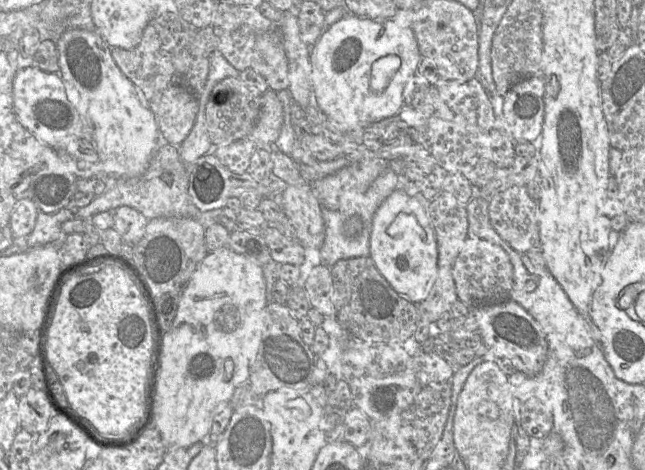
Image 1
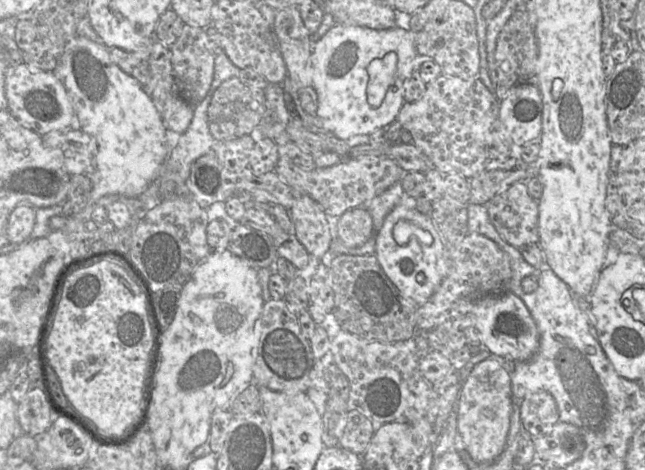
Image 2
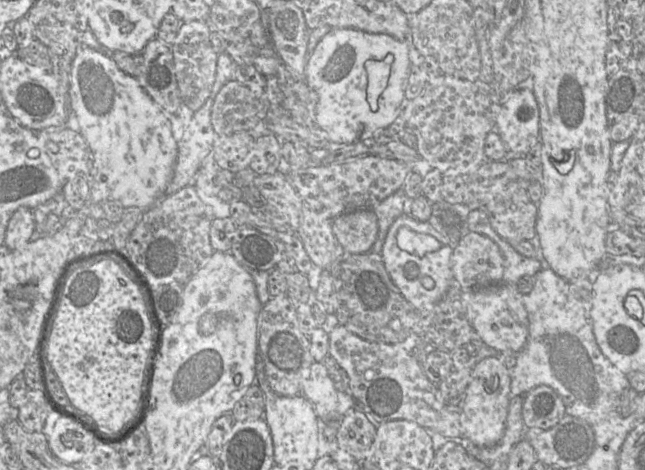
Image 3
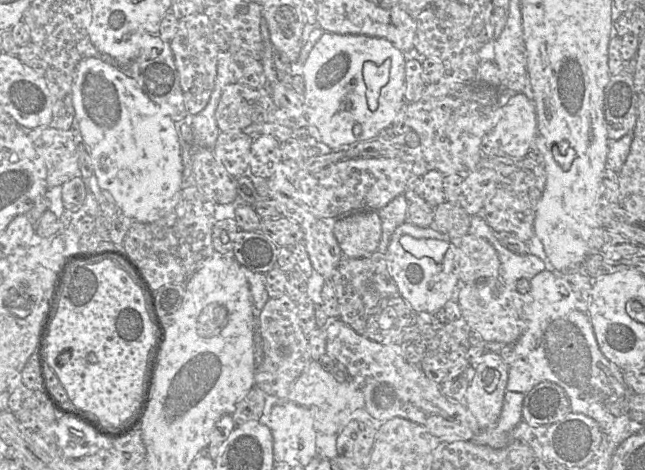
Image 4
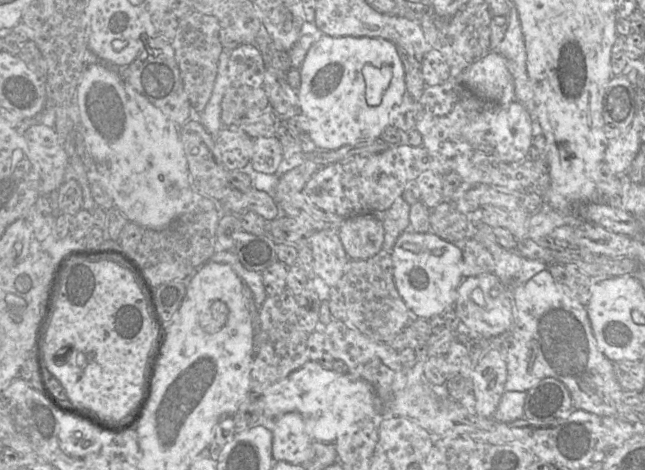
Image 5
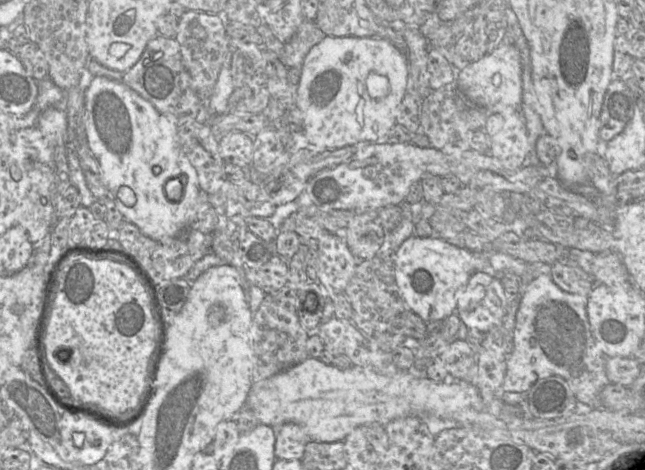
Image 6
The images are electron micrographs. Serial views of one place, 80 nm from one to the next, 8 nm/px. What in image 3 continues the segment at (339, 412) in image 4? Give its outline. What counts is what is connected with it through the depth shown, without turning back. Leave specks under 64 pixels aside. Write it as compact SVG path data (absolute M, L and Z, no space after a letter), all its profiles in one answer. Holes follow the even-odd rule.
M321 362L312 363L300 394L313 404L320 420L341 419L355 409L352 395L338 390Z

